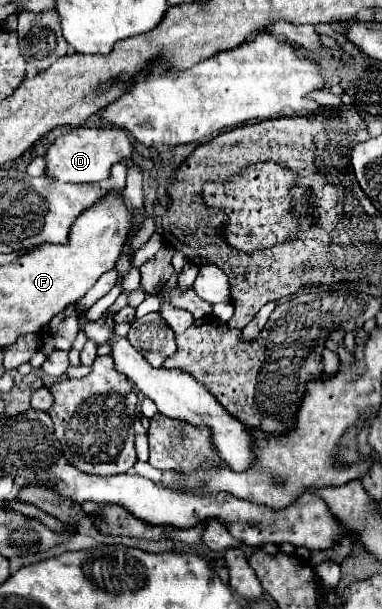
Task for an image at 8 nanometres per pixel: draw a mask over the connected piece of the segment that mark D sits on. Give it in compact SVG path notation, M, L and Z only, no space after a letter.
M76 128L72 132L66 132L62 136L56 138L56 142L48 148L46 152L46 174L50 174L52 178L60 180L60 182L100 182L106 180L110 176L110 168L116 162L126 162L134 156L134 144L128 138L128 134L120 128Z

